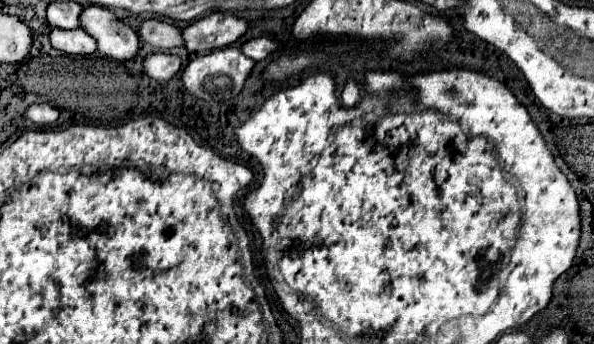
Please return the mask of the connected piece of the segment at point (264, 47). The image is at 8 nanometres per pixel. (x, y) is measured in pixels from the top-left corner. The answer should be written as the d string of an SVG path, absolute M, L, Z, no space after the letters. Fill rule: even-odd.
M258 37L258 39L250 39L242 45L242 53L254 61L262 61L266 59L270 53L274 53L276 49L280 49L278 43L266 39L266 37Z

